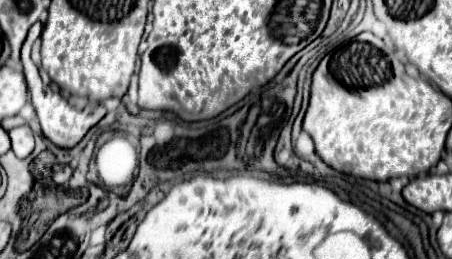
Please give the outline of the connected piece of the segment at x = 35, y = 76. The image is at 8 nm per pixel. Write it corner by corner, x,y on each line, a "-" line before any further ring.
34,23
30,27
30,31
28,31
28,37
26,37
24,45
22,45
22,65
24,65
26,83
28,83
28,89
30,89
30,99
32,99
32,105
36,109
36,113
38,113
38,119
40,119
40,125
42,125
42,133
54,145
64,147
64,149
72,149
74,145
78,145
82,141
82,137
90,131
90,127
94,127
106,115
106,109
100,103
88,103
84,109
78,109
72,103
68,103
60,93
52,91
48,85
42,83
38,67
34,65
34,61
30,57
30,49
32,49
34,41
40,37
40,31
42,31
42,23

